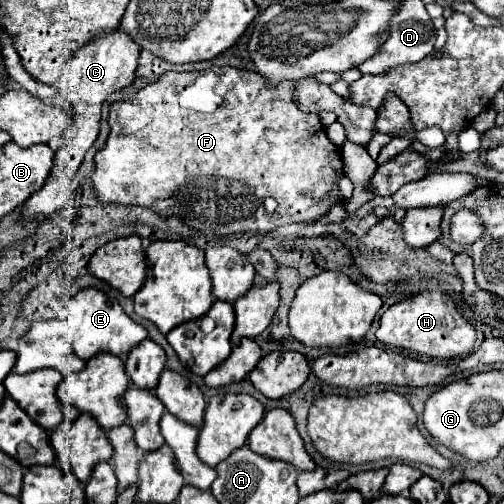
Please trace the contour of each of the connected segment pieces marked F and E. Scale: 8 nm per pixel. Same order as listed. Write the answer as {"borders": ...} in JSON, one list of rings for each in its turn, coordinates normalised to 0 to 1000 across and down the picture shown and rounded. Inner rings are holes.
{"borders":[[[[427,135],[427,147],[395,147],[395,143],[327,143],[315,151],[315,159],[292,167],[280,175],[260,198],[228,202],[220,206],[216,222],[216,274],[204,298],[188,306],[188,337],[185,337],[185,377],[188,397],[196,405],[252,405],[252,409],[288,409],[304,417],[315,429],[351,429],[371,448],[403,460],[403,464],[466,464],[466,460],[538,460],[554,448],[581,444],[581,440],[617,440],[641,425],[653,421],[653,409],[669,401],[665,381],[665,357],[669,345],[681,345],[681,317],[677,298],[649,274],[641,246],[633,242],[633,230],[617,222],[601,222],[585,198],[585,163],[562,163],[558,171],[526,171],[526,159],[514,155],[510,143],[498,139],[474,139],[474,135]],[[538,389],[550,397],[550,417],[542,425],[530,425],[522,413],[522,397]]],[[[169,571],[137,595],[133,631],[149,643],[149,702],[169,718],[196,698],[248,706],[292,671],[292,655],[284,647],[264,639],[228,595],[188,571]]]]}

